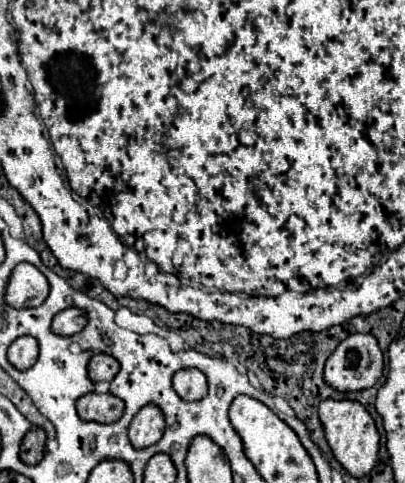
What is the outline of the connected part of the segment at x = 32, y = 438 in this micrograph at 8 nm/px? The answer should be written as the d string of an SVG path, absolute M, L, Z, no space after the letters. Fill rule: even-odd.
M42 428L30 430L20 446L20 460L26 464L36 464L44 456L44 446L46 446L46 432Z

